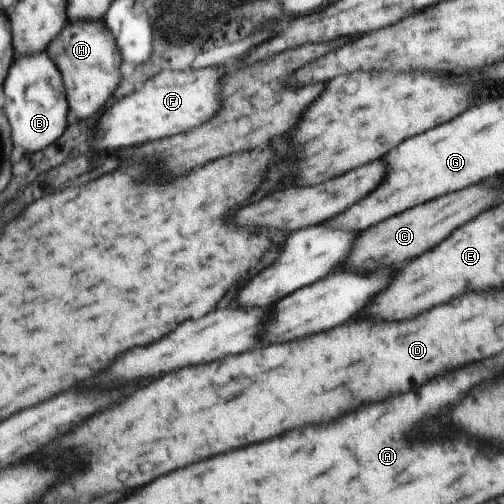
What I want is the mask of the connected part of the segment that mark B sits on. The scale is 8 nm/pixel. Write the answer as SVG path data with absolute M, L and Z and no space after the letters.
M47 51L19 56L9 67L5 82L1 84L3 110L12 128L13 148L21 148L27 154L39 152L53 144L65 130L67 100L61 74L47 56Z

